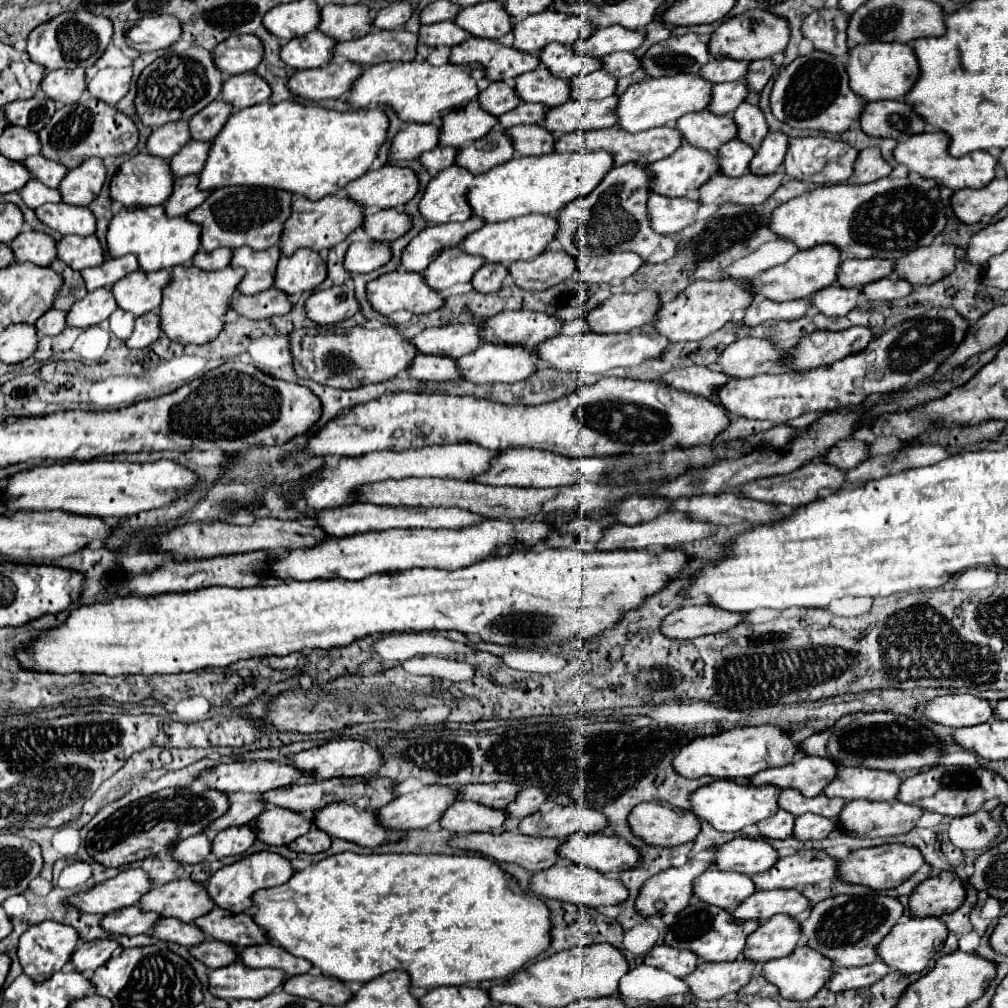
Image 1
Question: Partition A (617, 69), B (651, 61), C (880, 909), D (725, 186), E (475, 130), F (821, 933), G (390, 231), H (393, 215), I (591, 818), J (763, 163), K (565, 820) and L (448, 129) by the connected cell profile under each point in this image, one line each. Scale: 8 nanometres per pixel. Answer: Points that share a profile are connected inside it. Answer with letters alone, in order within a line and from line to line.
A
B
C F
D
E L
G H
I K
J

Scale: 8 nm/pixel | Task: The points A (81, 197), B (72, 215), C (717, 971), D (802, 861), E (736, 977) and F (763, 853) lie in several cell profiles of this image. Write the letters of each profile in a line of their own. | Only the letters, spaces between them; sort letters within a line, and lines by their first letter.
A
B
C E
D
F

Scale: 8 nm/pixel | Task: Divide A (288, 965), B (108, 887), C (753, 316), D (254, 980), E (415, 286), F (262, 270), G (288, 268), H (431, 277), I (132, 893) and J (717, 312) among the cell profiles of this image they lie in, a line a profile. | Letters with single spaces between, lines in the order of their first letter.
A
B I
C
D
E
F
G
H
J

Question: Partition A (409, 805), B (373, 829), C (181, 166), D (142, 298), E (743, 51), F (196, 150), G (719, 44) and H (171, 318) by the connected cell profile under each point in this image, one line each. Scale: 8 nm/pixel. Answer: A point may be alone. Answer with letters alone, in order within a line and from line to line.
A
B
C F
D
E G
H

